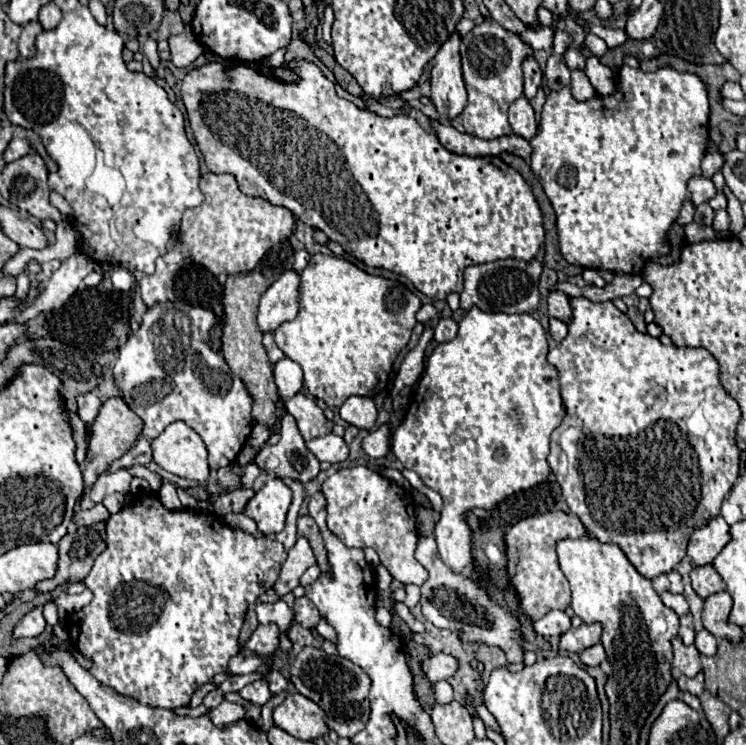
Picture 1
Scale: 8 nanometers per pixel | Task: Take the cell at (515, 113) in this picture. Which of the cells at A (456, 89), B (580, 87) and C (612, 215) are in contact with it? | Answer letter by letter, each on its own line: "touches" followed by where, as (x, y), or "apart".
A: apart
B: apart
C: touches (535, 133)

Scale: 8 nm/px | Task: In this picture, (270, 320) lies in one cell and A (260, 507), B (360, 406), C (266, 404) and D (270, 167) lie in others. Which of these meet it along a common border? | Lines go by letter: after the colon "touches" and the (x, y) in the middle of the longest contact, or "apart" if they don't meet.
A: apart
B: apart
C: touches (261, 297)
D: apart

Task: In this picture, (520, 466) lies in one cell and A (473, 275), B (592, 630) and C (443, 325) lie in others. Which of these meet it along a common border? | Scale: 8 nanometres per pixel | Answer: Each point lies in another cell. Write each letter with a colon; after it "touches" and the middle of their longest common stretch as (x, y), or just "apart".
A: touches (499, 311)
B: apart
C: touches (453, 337)

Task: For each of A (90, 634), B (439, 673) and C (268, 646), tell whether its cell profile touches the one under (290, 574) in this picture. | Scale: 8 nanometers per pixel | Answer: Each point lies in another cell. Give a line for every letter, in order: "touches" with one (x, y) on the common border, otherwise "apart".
A: touches (280, 568)
B: apart
C: apart

